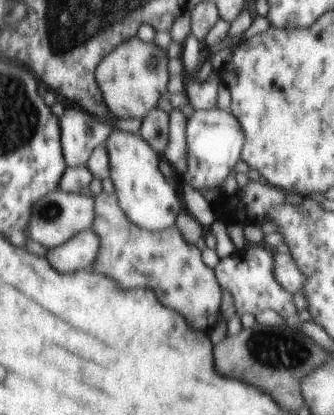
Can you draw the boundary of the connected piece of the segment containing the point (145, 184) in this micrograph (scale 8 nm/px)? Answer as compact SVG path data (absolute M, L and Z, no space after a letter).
M115 130L104 145L109 158L109 177L116 189L119 205L130 221L140 230L148 232L165 231L175 226L182 205L176 189L160 172L162 158L158 151L140 135L119 130Z

